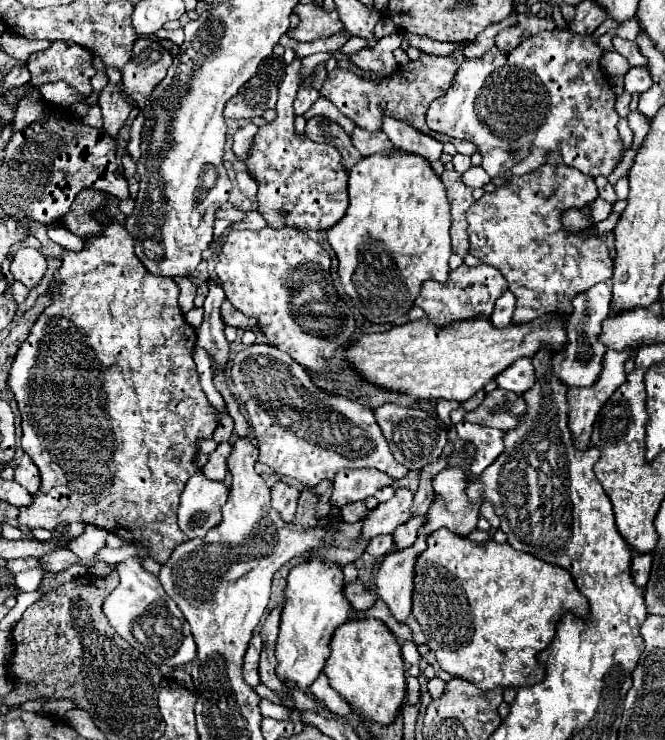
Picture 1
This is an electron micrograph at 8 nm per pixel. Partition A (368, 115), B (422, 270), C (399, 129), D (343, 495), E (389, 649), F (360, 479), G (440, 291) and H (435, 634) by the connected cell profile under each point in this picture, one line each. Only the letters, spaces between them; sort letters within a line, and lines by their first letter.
A
B
C
D F
E
G
H

